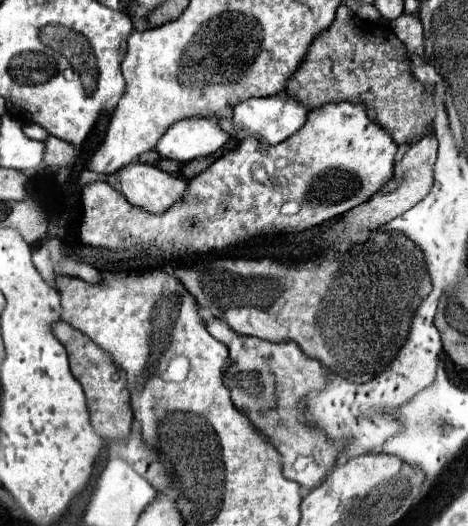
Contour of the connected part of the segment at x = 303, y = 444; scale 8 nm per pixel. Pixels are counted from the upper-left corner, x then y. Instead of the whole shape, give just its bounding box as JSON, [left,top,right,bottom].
[205,318,345,490]

